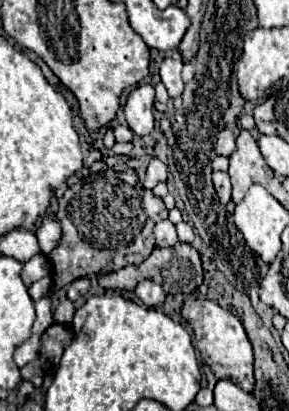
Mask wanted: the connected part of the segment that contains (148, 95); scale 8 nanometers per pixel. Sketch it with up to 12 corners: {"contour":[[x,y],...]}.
{"contour":[[139,86],[127,98],[125,118],[137,136],[155,128],[155,88]]}

